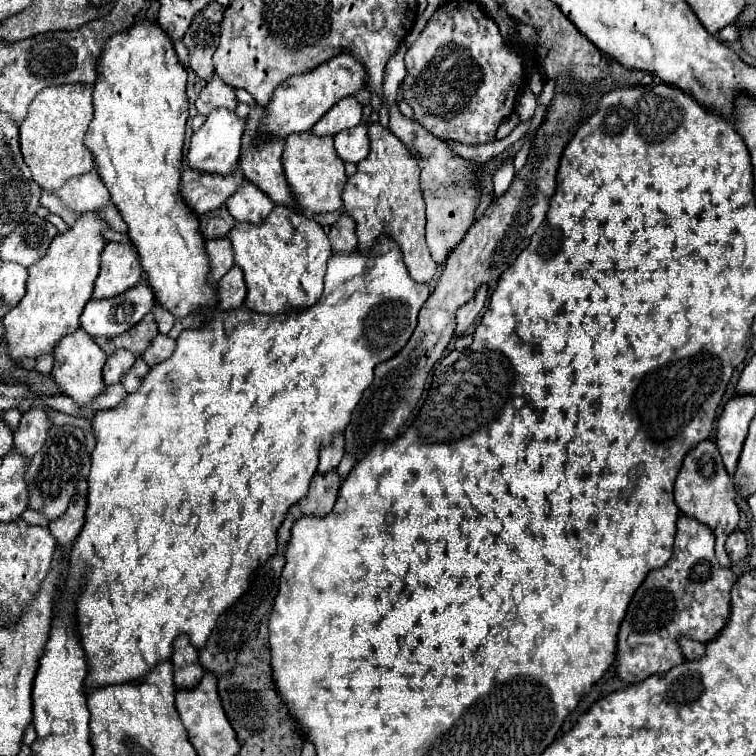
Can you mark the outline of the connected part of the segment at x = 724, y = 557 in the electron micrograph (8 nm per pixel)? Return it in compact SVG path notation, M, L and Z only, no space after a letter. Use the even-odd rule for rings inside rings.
M713 439L701 441L685 457L683 467L681 467L681 471L677 475L677 481L675 481L675 503L687 517L695 517L697 521L701 521L701 523L705 523L707 527L713 529L713 533L717 537L717 545L715 545L717 561L723 567L729 567L731 561L729 561L729 555L725 551L725 539L731 531L737 529L739 509L737 509L737 503L735 503L733 477L725 471L719 449L717 449Z

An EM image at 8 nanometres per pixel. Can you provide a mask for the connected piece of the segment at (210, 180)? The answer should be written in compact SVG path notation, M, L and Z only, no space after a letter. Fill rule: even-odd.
M187 167L181 175L183 199L187 199L195 213L203 215L221 207L241 187L243 181L243 171L239 167L231 175L203 173Z

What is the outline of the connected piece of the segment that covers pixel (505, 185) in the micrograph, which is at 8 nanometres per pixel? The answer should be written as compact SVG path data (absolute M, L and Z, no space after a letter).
M509 157L509 159L505 159L505 161L501 163L501 167L499 167L499 169L495 171L495 175L493 175L493 189L495 189L495 197L501 197L501 195L509 189L511 181L513 181L513 175L515 175L513 157Z

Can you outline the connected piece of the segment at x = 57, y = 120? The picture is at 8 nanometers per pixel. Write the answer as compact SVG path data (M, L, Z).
M69 83L47 87L37 93L29 105L29 113L19 125L19 143L25 163L41 189L57 191L67 179L89 173L93 163L91 151L85 147L83 137L93 119L93 85Z

